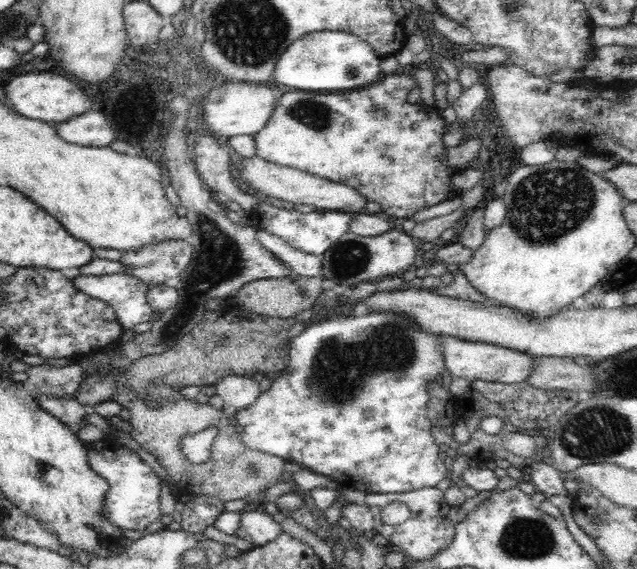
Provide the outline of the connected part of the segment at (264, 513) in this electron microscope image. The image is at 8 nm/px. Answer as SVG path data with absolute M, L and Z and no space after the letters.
M261 507L254 511L248 511L246 513L241 512L241 527L239 530L239 535L234 537L240 537L255 547L261 547L262 545L271 543L276 540L283 533L281 525L276 523L272 517L272 509Z

